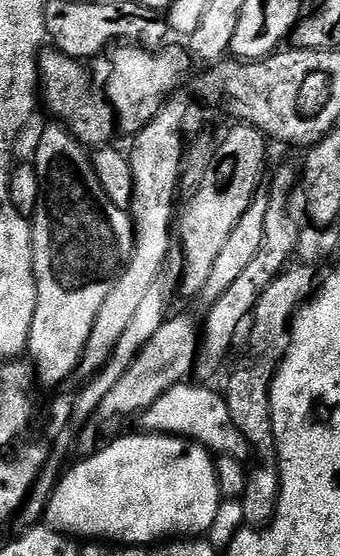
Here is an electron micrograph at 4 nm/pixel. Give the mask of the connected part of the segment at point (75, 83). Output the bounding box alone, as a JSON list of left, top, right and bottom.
[37,49,115,149]

